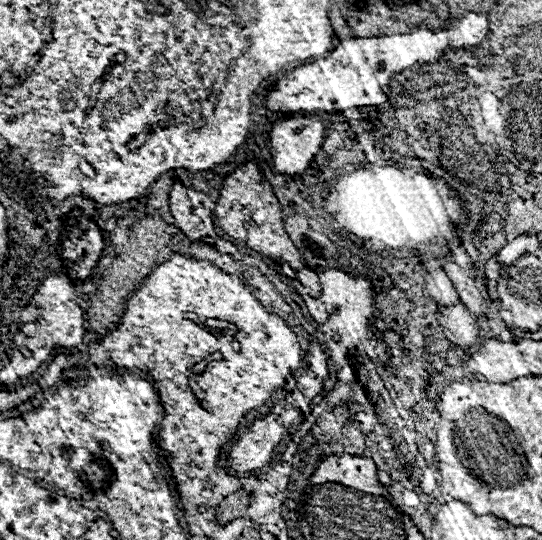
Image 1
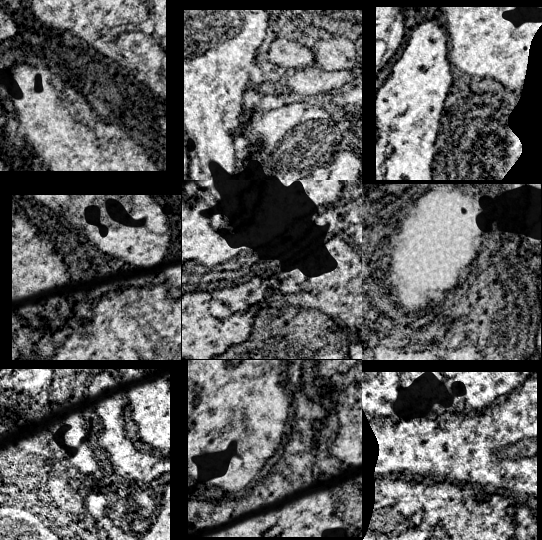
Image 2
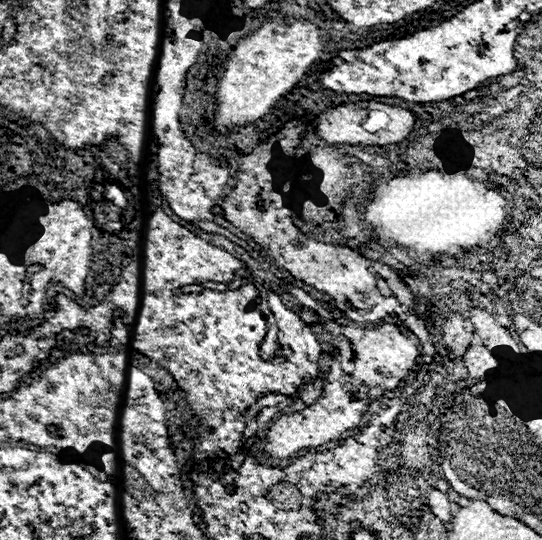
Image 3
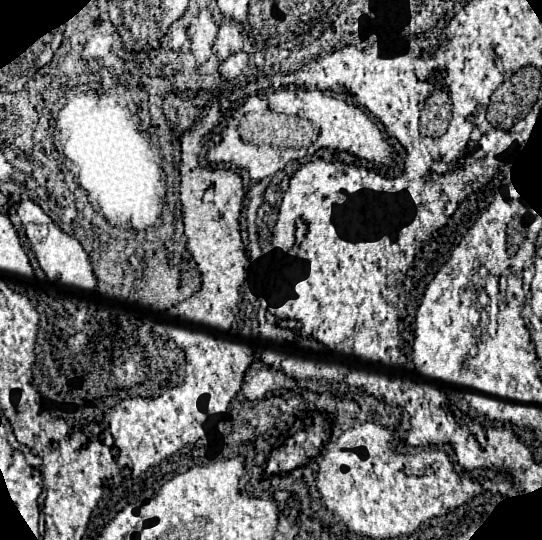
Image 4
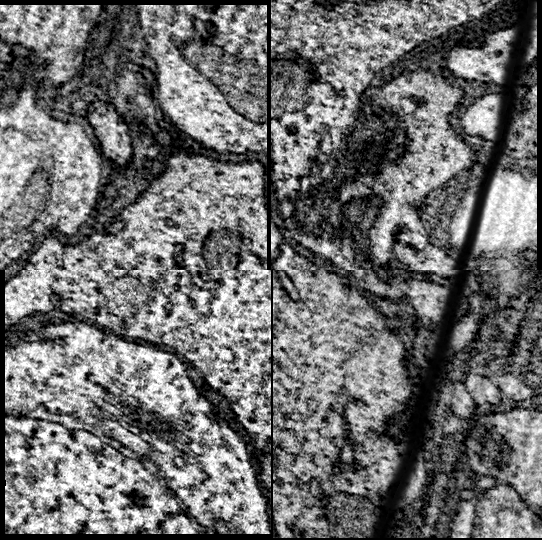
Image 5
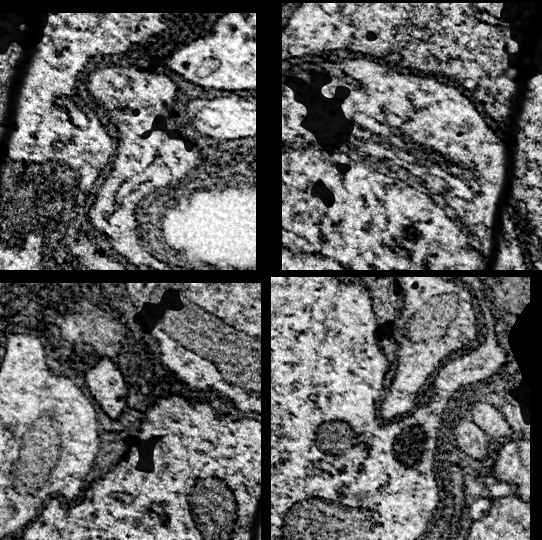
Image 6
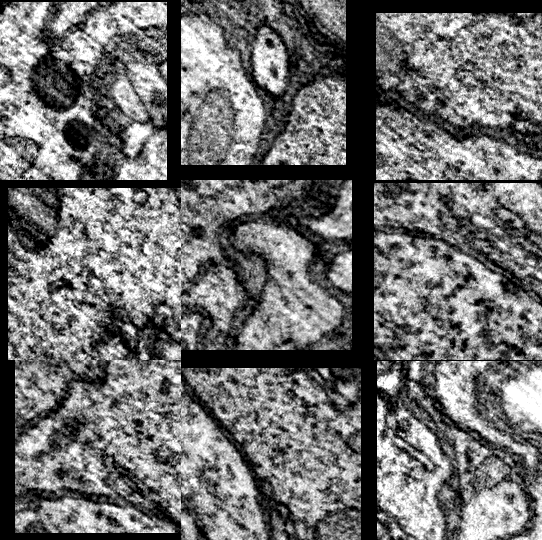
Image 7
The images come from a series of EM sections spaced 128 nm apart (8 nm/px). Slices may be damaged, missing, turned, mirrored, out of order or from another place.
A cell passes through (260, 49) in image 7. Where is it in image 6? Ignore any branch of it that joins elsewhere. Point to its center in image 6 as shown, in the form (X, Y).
(104, 380)

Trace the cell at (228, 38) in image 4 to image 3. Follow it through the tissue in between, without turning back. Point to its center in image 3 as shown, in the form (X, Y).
(481, 364)

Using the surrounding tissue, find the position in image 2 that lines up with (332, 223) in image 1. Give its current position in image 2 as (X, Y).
(285, 340)

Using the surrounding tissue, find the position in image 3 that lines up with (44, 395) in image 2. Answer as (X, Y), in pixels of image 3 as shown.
(283, 504)

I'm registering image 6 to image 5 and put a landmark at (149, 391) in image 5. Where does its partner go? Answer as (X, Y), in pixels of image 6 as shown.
(431, 128)

